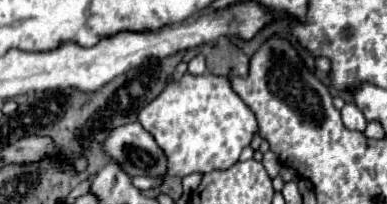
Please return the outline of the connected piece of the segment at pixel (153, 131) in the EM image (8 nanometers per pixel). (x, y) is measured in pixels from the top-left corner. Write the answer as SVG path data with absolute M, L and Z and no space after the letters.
M185 72L181 78L173 80L165 86L165 90L147 106L139 110L137 116L139 124L155 138L157 146L163 150L167 158L167 174L169 176L189 176L193 172L207 174L213 170L229 170L233 164L239 162L239 154L245 146L251 144L253 136L257 134L257 116L243 98L231 88L231 76L217 76L217 74L201 74L193 76Z

